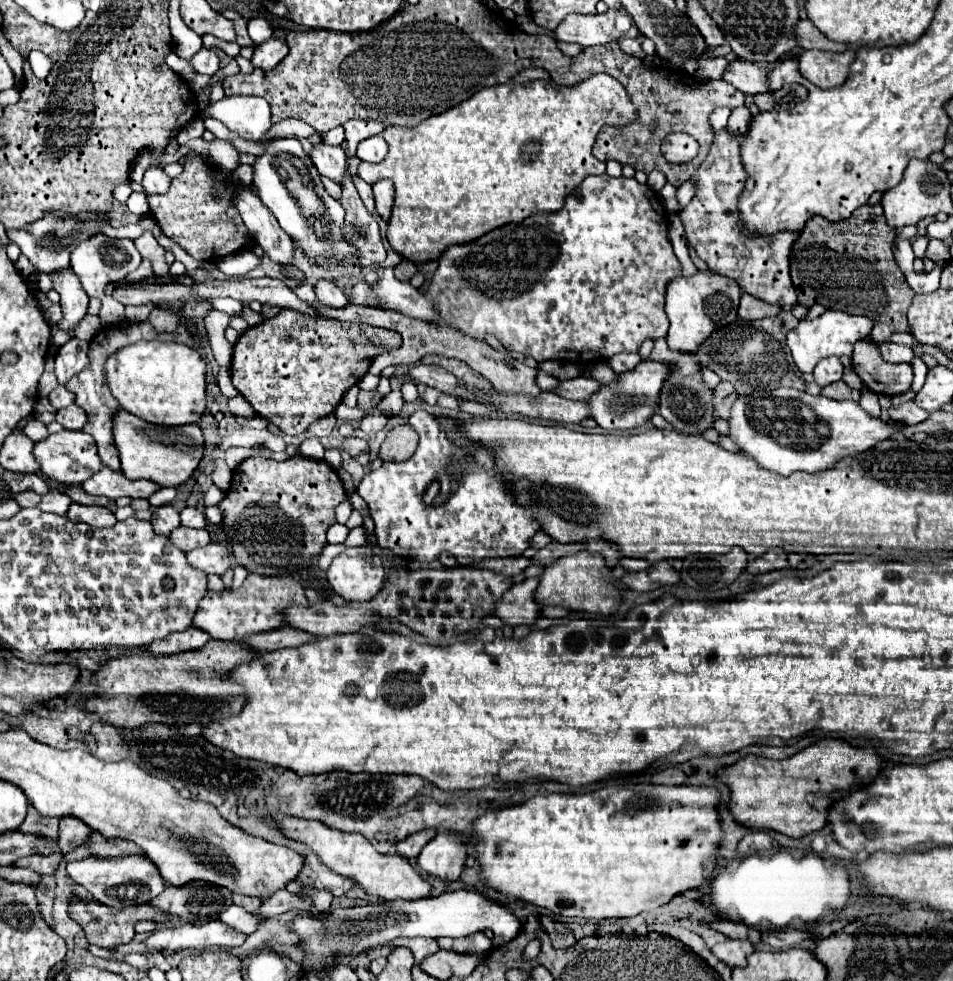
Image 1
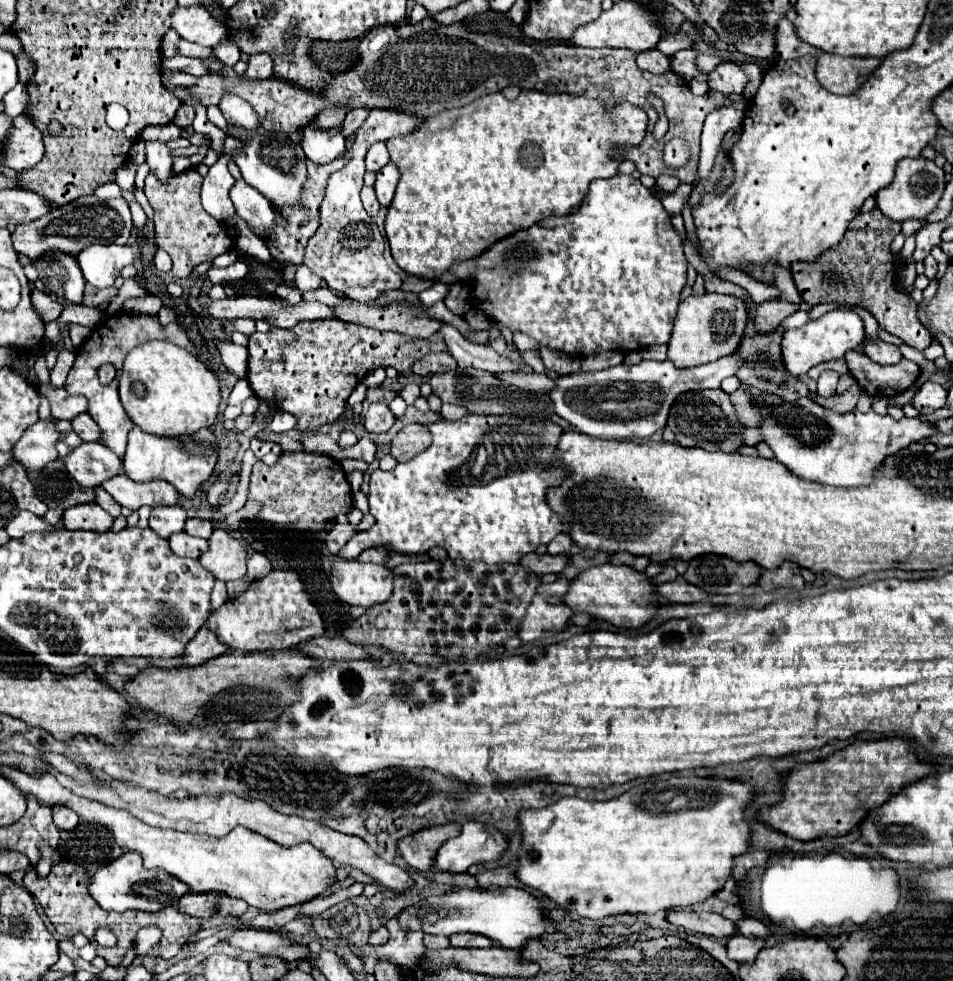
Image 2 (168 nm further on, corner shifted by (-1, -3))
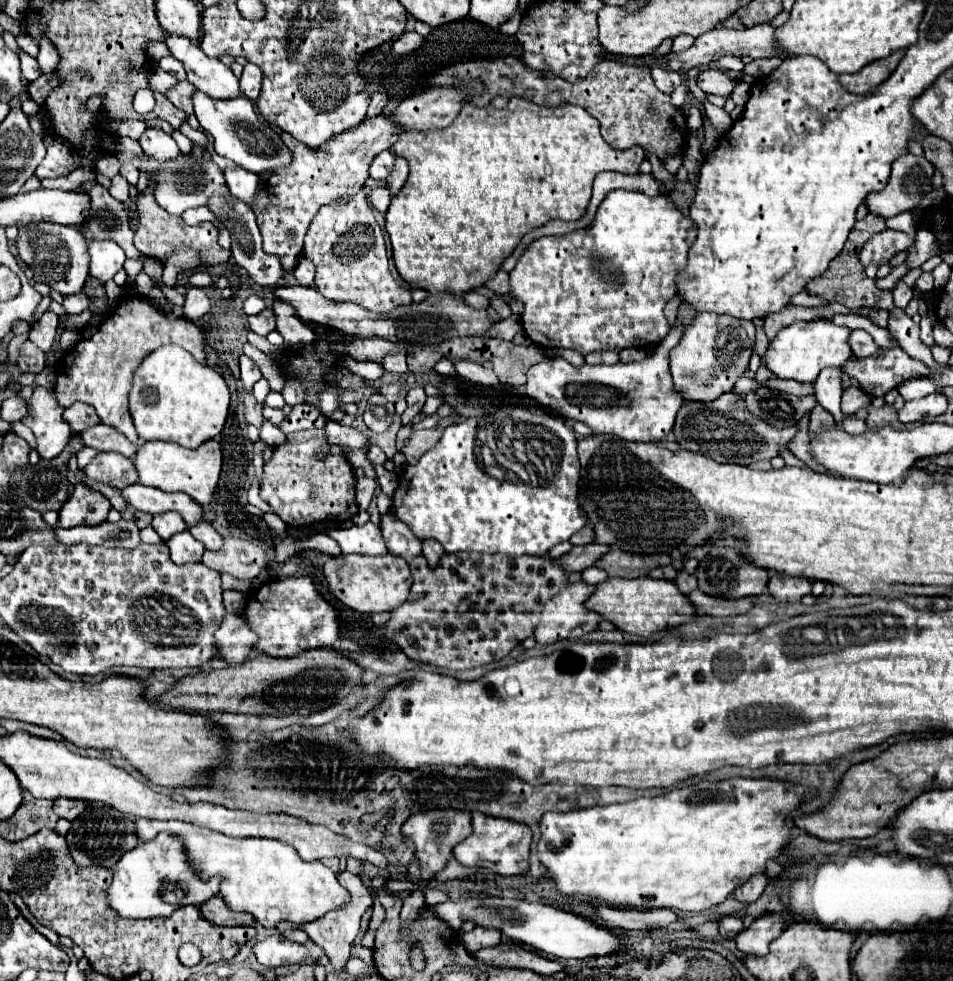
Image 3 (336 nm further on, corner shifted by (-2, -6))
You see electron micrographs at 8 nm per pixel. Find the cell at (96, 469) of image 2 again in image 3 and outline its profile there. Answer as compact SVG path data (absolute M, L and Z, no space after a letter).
M100 452L86 468L84 472L94 478L102 480L114 488L124 488L130 484L136 484L136 468L132 466L132 460L116 454L116 452Z

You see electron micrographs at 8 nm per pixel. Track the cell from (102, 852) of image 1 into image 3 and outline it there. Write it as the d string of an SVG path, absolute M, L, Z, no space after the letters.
M86 802L86 810L72 822L70 832L66 834L66 842L78 866L106 866L114 868L124 852L134 848L136 834L132 834L132 820L120 814L116 808L100 802Z

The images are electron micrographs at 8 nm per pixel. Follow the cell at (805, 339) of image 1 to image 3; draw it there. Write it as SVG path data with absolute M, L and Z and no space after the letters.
M830 320L794 322L792 326L786 326L784 330L780 330L780 334L776 334L776 338L770 342L762 358L762 364L778 378L796 382L814 382L822 368L842 366L852 356L848 336L850 336L848 328L836 326Z

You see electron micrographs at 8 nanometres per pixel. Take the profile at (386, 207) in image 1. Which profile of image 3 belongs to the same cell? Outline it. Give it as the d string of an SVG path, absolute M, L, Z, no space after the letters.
M396 156L394 170L392 170L392 174L386 178L386 182L388 182L388 190L390 190L392 194L396 194L396 192L404 186L406 178L408 178L408 162L406 162L404 158Z

